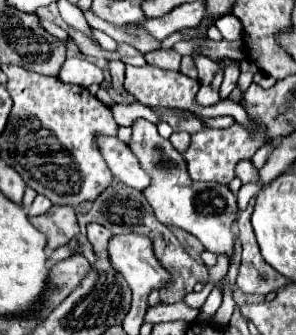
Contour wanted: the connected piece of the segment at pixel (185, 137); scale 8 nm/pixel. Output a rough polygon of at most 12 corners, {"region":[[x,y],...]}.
{"region":[[173,132],[171,144],[185,152],[189,148],[187,132]]}

